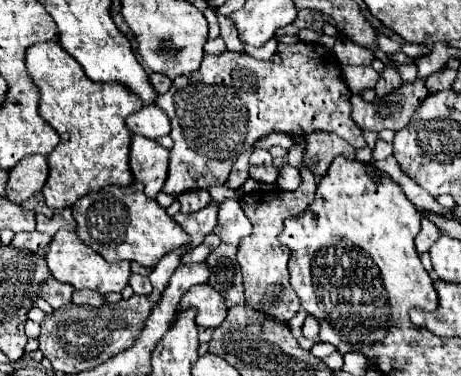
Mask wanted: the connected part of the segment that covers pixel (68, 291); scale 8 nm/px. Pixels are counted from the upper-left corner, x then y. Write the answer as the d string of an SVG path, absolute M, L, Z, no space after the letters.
M47 279L47 283L41 287L41 297L53 307L59 309L67 303L71 303L71 295L73 295L73 287L69 283L59 283L57 279Z

